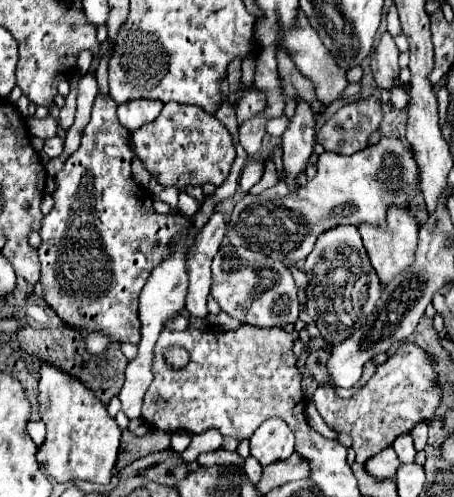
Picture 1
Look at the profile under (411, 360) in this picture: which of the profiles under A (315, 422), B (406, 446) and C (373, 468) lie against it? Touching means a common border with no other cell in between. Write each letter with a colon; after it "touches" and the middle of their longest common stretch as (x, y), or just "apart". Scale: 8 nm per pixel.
A: touches (324, 419)
B: touches (398, 436)
C: touches (376, 453)

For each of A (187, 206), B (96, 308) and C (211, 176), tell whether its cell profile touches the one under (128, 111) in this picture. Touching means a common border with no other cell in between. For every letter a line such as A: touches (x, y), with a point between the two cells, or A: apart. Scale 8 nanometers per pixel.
A: apart
B: touches (119, 121)
C: touches (151, 121)

